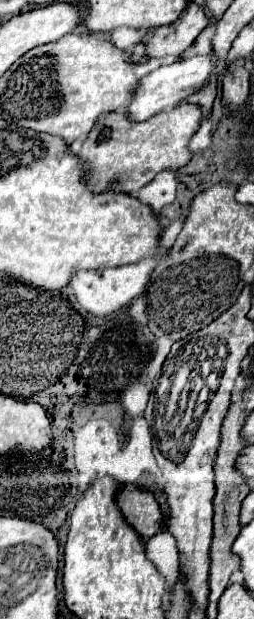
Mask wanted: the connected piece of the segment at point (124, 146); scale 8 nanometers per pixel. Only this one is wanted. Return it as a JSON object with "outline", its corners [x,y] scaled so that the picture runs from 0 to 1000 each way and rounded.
{"outline":[[[713,166],[681,179],[642,179],[602,192],[531,199],[508,192],[500,179],[406,183],[366,212],[343,218],[311,254],[350,267],[358,302],[406,309],[421,296],[469,292],[476,309],[531,312],[579,296],[594,296],[650,273],[705,273],[752,260],[744,228],[776,215],[799,192],[791,173],[760,166]]]}

